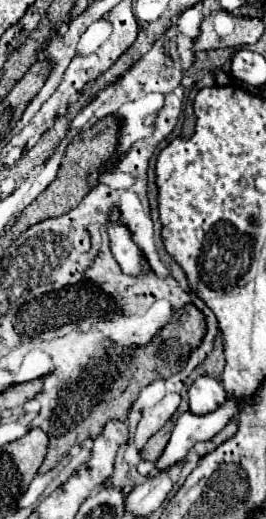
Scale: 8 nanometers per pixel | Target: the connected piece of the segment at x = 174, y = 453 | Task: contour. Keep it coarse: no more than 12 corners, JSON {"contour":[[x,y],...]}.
{"contour":[[237,400],[215,412],[181,414],[155,462],[163,472],[183,462],[195,442],[211,440],[237,412]]}

